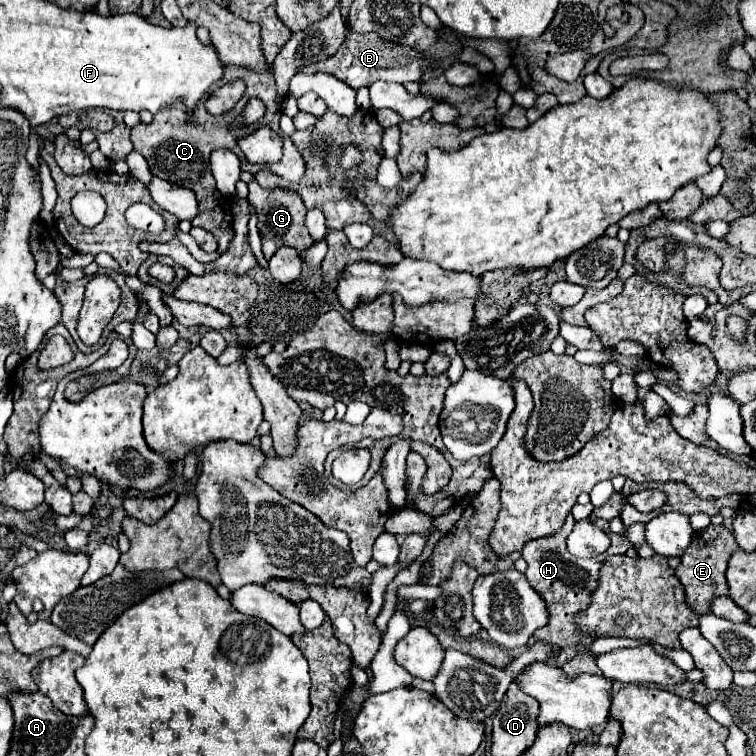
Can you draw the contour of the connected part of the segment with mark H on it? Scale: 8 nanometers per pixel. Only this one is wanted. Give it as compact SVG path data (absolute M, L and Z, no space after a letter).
M570 514L566 518L566 526L562 526L562 532L556 532L552 536L546 538L538 538L538 540L530 540L524 544L522 548L522 558L528 562L528 570L526 570L526 578L530 582L530 586L544 598L546 602L546 610L548 610L548 624L542 630L534 632L534 638L544 640L552 646L558 648L566 648L572 644L590 644L596 636L586 636L586 634L578 634L574 628L574 614L584 610L590 604L590 592L596 586L598 580L598 570L604 564L604 560L608 558L608 554L624 554L632 544L618 534L610 532L610 548L606 554L582 560L576 558L568 552L566 548L566 536L572 532L574 528L574 516Z

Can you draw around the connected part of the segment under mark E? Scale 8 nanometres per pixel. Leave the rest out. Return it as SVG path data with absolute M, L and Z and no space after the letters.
M710 524L706 530L694 534L690 546L680 556L680 566L676 568L676 576L686 590L686 602L690 602L694 612L698 612L698 614L710 612L708 610L710 600L716 596L728 594L724 572L726 572L726 566L728 566L732 552L736 552L736 550L738 550L738 544L734 540L732 532L724 524L718 524L718 526Z

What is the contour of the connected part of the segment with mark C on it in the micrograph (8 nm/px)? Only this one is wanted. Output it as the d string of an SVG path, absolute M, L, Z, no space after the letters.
M204 102L198 104L194 118L186 116L182 106L170 106L170 110L160 110L150 124L138 124L132 128L132 144L150 166L150 172L158 178L164 178L176 186L190 188L198 198L198 216L192 220L192 226L200 226L214 234L218 240L218 254L228 250L228 244L234 238L232 228L232 200L218 194L214 186L214 178L210 174L210 152L216 148L230 148L236 154L242 154L238 148L238 140L228 130L228 116L220 118L222 122L214 124L214 116L204 110Z

